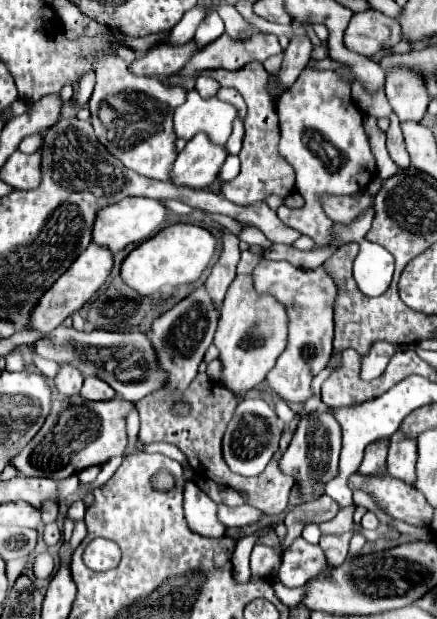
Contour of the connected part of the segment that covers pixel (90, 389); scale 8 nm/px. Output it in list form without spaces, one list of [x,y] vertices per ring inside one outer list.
[[[87,377],[81,387],[81,397],[89,399],[89,401],[109,401],[109,399],[117,397],[117,393],[113,393],[113,389],[99,377]]]

